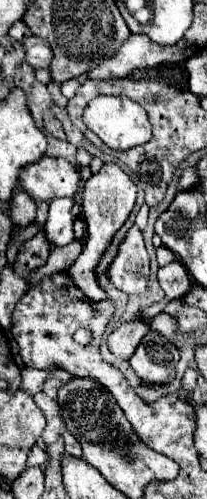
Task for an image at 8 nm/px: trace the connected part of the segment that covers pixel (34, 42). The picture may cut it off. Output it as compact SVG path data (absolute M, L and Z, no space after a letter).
M29 36L27 40L21 42L23 44L23 50L25 50L25 60L31 62L33 68L47 68L49 62L51 62L51 56L49 56L49 46L47 42L43 42L43 38L39 36Z

